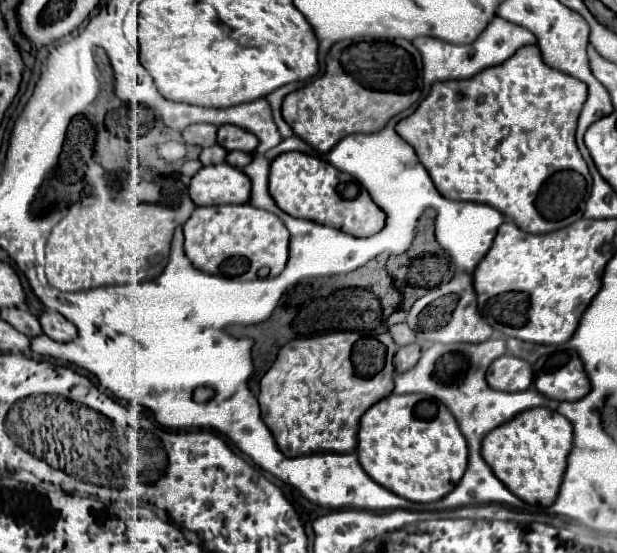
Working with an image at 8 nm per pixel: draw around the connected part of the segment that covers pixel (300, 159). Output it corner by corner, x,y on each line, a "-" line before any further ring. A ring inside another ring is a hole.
284,152
272,162
270,194
276,200
278,208
282,208
286,214
332,226
342,232
354,230
350,232
352,236
372,236
386,226
386,212
374,204
360,182
336,170
332,164
302,152

